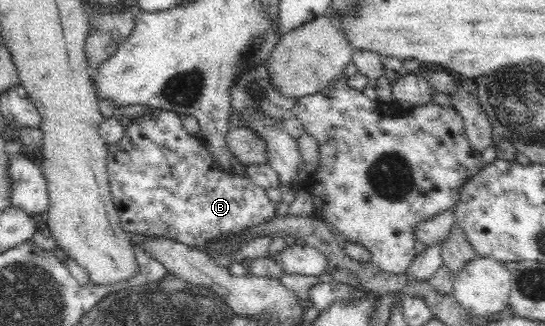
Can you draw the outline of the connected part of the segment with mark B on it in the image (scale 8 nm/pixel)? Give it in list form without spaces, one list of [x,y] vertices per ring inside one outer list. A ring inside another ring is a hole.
[[[157,110],[151,115],[135,118],[132,125],[126,126],[125,138],[109,148],[109,189],[113,203],[118,209],[121,227],[127,233],[159,236],[190,247],[204,248],[212,238],[220,238],[224,234],[238,234],[246,228],[268,221],[277,208],[268,197],[266,189],[254,184],[246,172],[236,175],[220,168],[212,153],[205,147],[204,139],[186,133],[182,120],[174,111]]]

